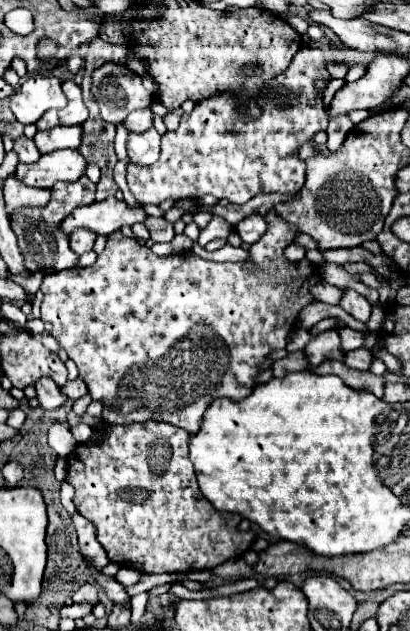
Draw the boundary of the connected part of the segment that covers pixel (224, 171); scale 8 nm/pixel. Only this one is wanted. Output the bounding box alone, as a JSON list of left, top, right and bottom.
[127,46,329,204]

